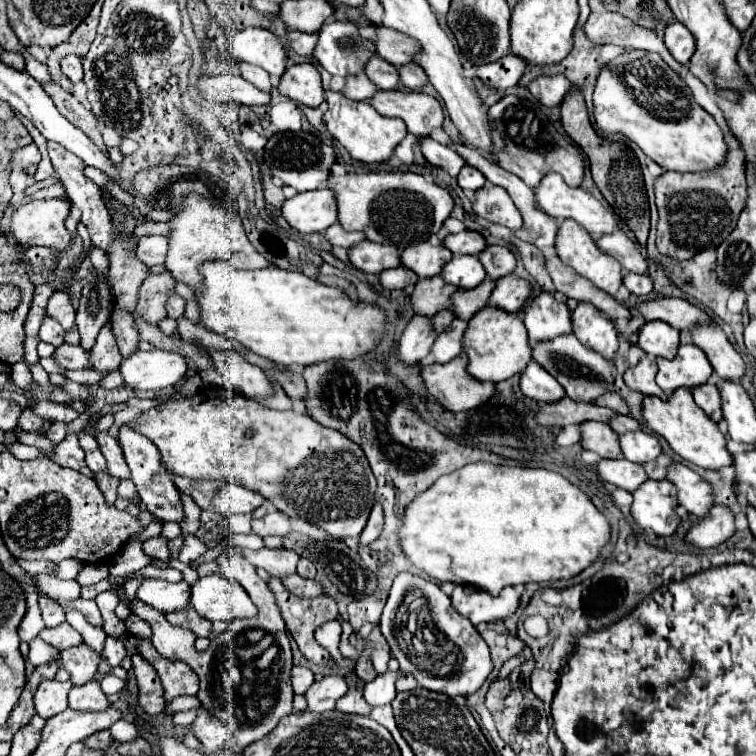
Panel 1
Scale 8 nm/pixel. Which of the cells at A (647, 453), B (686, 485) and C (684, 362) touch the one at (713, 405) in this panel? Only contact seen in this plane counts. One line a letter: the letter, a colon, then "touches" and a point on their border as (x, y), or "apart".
A: apart
B: apart
C: touches (701, 384)

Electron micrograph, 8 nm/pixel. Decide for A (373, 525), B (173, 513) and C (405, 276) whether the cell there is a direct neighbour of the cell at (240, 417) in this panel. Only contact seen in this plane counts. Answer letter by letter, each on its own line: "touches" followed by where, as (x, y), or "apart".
A: touches (366, 520)
B: touches (153, 444)
C: apart

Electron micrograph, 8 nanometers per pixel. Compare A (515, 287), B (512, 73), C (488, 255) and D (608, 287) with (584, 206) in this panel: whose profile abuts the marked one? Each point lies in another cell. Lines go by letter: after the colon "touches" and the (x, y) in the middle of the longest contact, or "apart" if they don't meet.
A: apart
B: apart
C: apart
D: touches (580, 225)

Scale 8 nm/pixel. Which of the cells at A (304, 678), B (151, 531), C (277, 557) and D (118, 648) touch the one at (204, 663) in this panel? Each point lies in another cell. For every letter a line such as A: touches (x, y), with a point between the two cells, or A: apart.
A: touches (290, 681)
B: apart
C: touches (246, 559)
D: apart

